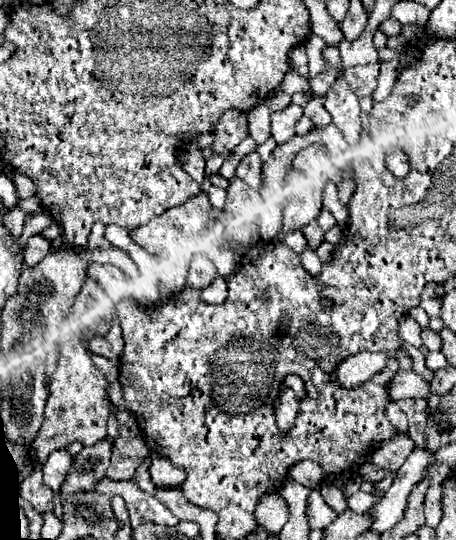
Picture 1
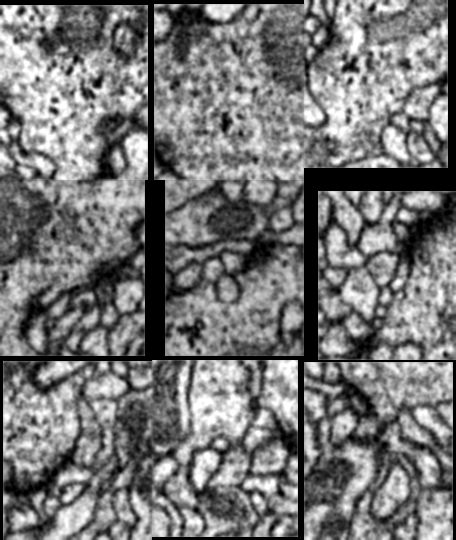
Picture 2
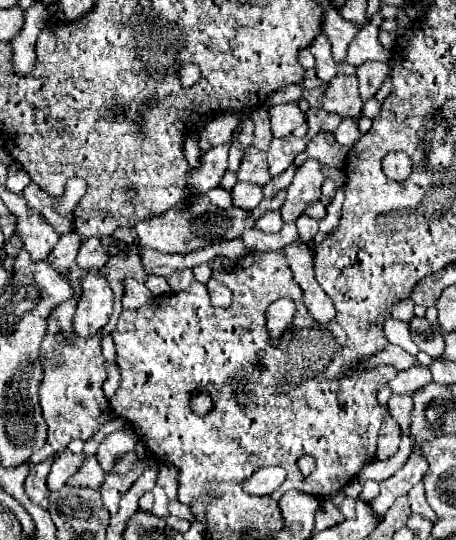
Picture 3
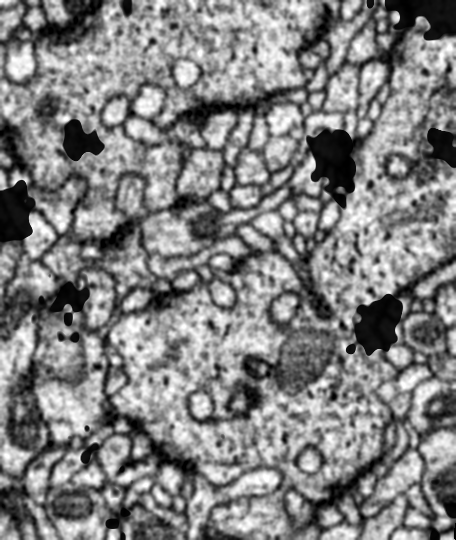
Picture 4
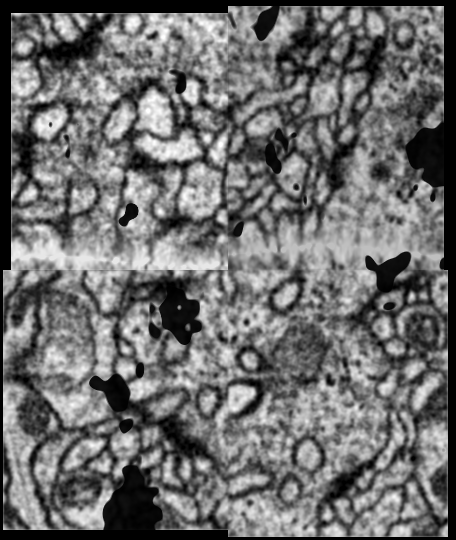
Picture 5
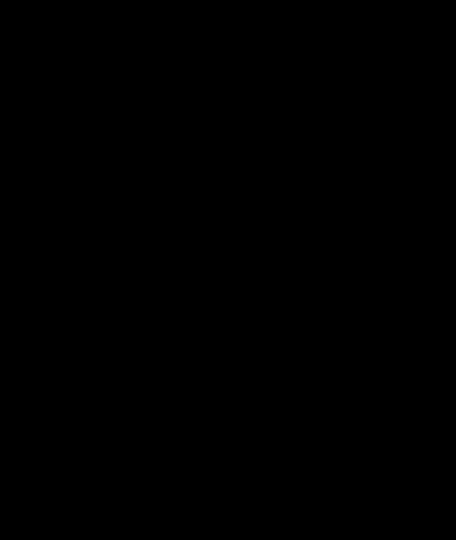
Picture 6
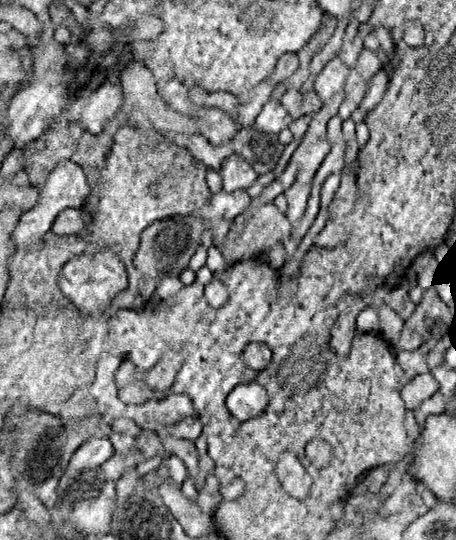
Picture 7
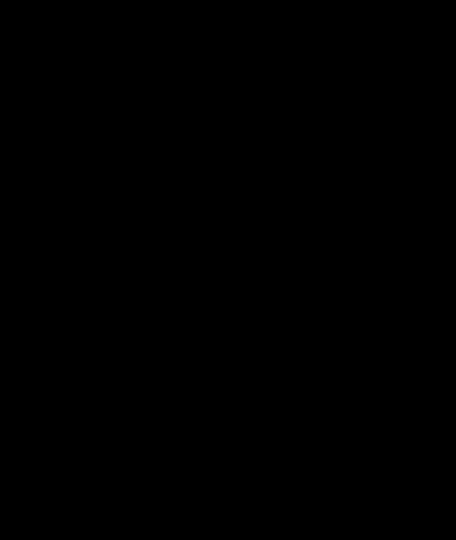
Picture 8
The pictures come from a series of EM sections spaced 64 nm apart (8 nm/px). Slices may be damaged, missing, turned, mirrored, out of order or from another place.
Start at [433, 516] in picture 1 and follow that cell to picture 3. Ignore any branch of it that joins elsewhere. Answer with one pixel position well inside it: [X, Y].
[418, 502]

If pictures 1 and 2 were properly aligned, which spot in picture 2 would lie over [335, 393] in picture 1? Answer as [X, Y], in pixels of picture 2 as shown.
[29, 396]

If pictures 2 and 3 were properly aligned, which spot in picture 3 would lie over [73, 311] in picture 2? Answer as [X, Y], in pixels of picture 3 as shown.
[232, 135]

